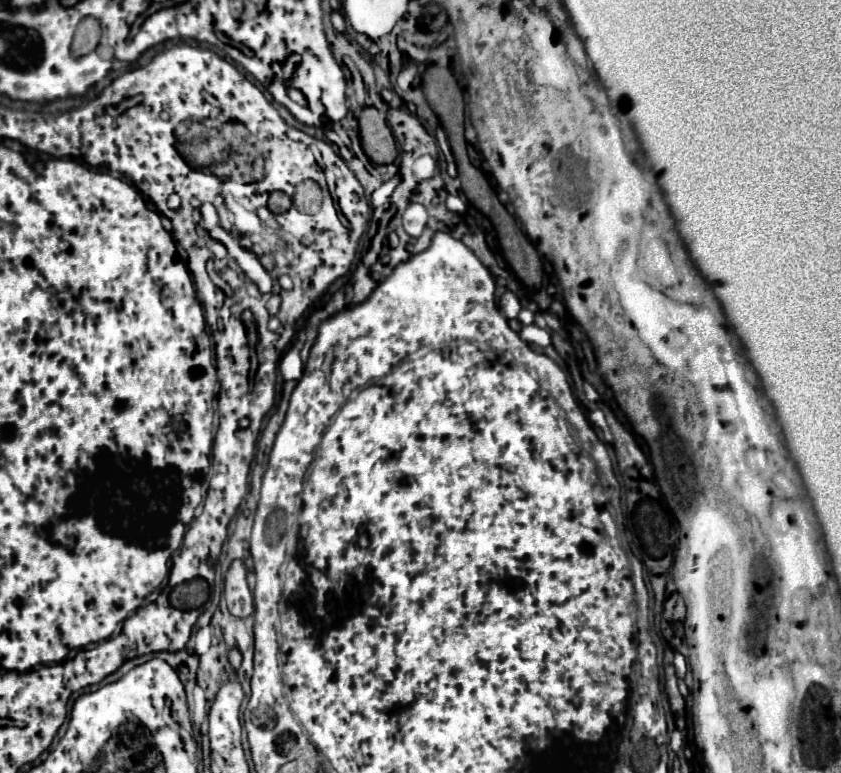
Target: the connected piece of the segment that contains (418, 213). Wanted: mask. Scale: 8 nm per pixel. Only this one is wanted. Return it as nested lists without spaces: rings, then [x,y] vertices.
[[[411,202],[403,214],[403,228],[409,236],[417,238],[421,236],[423,228],[427,224],[427,210],[423,204],[417,204],[417,202]]]

